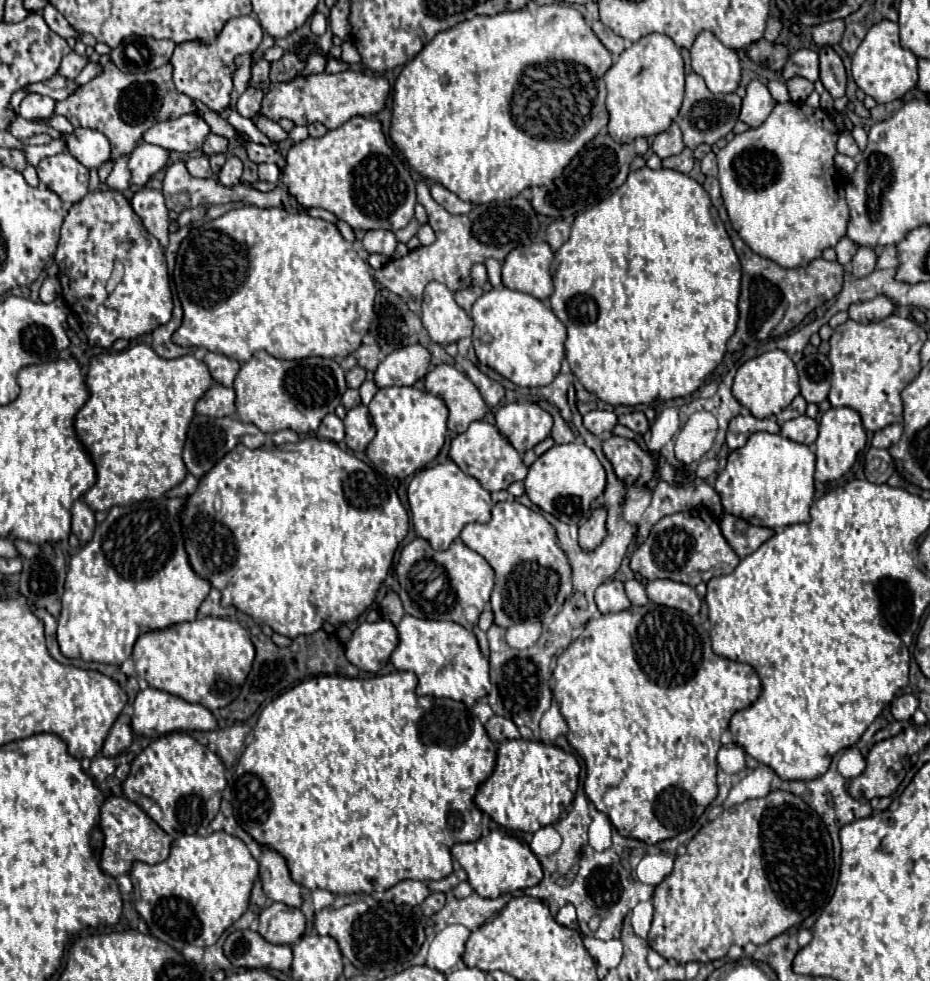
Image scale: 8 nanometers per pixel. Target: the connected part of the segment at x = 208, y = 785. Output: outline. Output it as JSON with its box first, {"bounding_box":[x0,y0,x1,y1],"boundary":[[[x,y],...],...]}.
{"bounding_box":[123,733,225,837],"boundary":[[[169,733],[153,743],[149,743],[131,763],[131,771],[127,779],[123,781],[123,793],[127,799],[137,803],[165,833],[171,837],[183,835],[183,833],[197,833],[199,827],[209,827],[213,817],[219,811],[221,803],[221,791],[225,789],[225,765],[213,753],[209,747],[199,745],[191,735],[187,733]]]}

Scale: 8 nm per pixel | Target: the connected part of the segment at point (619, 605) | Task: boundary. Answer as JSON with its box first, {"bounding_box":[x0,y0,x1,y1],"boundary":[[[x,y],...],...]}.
{"bounding_box":[595,579,631,613],"boundary":[[[609,579],[601,583],[595,591],[595,603],[601,613],[617,613],[621,609],[629,609],[631,603],[625,595],[623,583],[617,579]]]}

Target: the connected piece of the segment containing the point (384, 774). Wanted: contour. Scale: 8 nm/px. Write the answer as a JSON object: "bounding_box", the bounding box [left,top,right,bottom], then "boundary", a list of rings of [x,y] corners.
{"bounding_box":[233,671,497,895],"boundary":[[[397,671],[371,679],[351,679],[339,675],[321,675],[309,681],[301,681],[287,693],[273,699],[261,713],[253,729],[253,741],[245,747],[245,753],[237,765],[237,779],[233,777],[233,811],[237,823],[257,841],[279,851],[291,871],[291,879],[309,891],[327,889],[335,895],[345,893],[383,893],[389,887],[405,879],[443,879],[453,871],[451,847],[459,841],[477,841],[481,837],[481,811],[473,803],[479,783],[483,783],[495,767],[497,747],[485,733],[481,721],[461,703],[453,699],[419,697],[415,693],[417,679],[413,673]]]}

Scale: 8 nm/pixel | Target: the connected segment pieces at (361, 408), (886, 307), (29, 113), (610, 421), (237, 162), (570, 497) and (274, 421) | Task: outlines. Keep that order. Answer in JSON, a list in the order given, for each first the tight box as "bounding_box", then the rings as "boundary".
[{"bounding_box":[345,405,375,451],"boundary":[[[357,405],[347,411],[345,419],[345,443],[353,451],[365,451],[371,439],[375,437],[375,425],[371,421],[369,409],[365,405]]]},{"bounding_box":[849,295,895,323],"boundary":[[[879,295],[871,301],[863,301],[863,303],[855,303],[849,307],[849,317],[853,321],[861,321],[861,323],[873,323],[873,321],[883,321],[885,317],[895,313],[895,305]]]},{"bounding_box":[19,93,55,121],"boundary":[[[29,93],[23,97],[23,101],[19,105],[19,115],[29,119],[29,121],[47,119],[53,115],[53,105],[55,105],[55,101],[51,97]]]},{"bounding_box":[583,411,617,435],"boundary":[[[589,411],[583,417],[583,423],[593,435],[601,435],[603,431],[613,431],[617,425],[617,415],[613,411]]]},{"bounding_box":[217,157,243,185],"boundary":[[[229,157],[225,167],[221,169],[221,173],[217,175],[217,179],[223,185],[237,185],[241,181],[241,173],[243,173],[243,161],[239,157]]]},{"bounding_box":[525,443,605,523],"boundary":[[[583,443],[553,445],[529,467],[525,477],[527,497],[543,511],[555,515],[563,523],[583,523],[591,515],[591,501],[605,489],[605,469],[595,453]]]},{"bounding_box":[235,351,345,433],"boundary":[[[265,351],[253,353],[235,377],[237,417],[243,423],[253,423],[263,433],[293,429],[295,433],[317,431],[321,419],[335,411],[345,393],[345,371],[333,359],[309,357],[299,361],[275,359]]]}]

